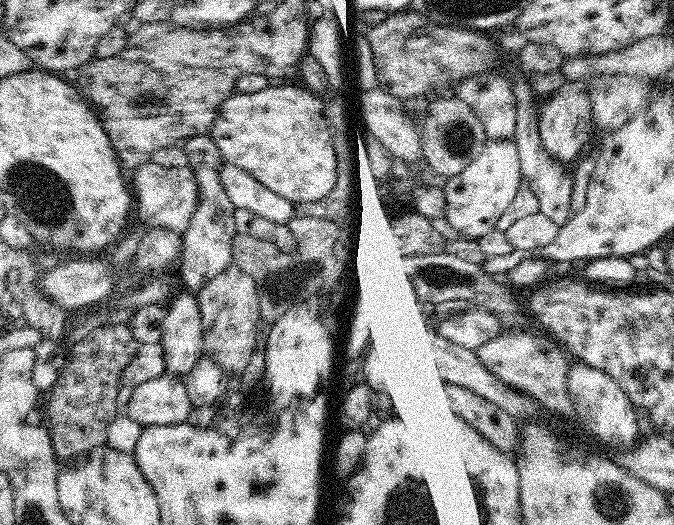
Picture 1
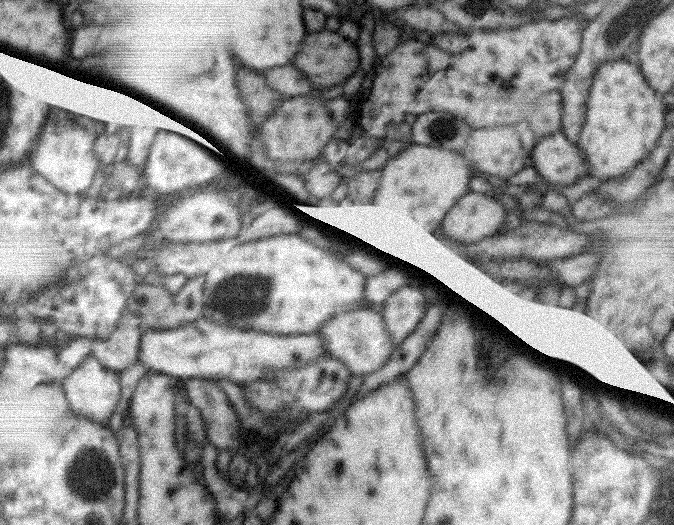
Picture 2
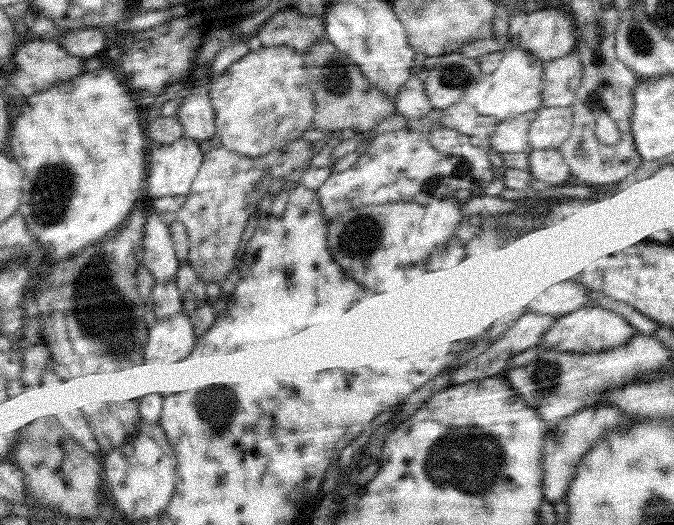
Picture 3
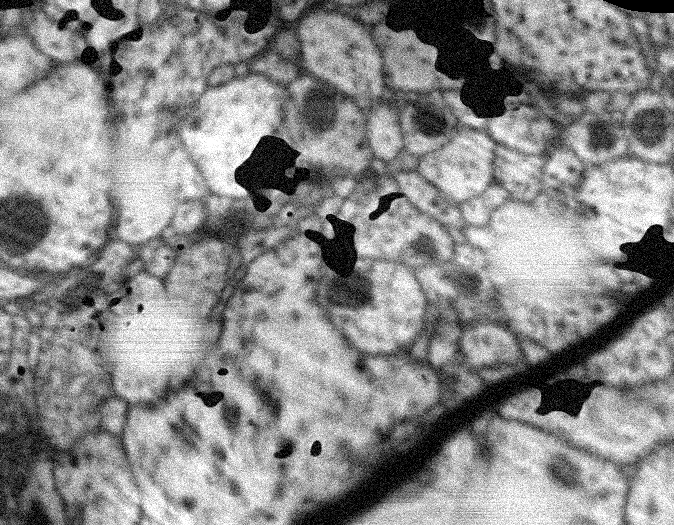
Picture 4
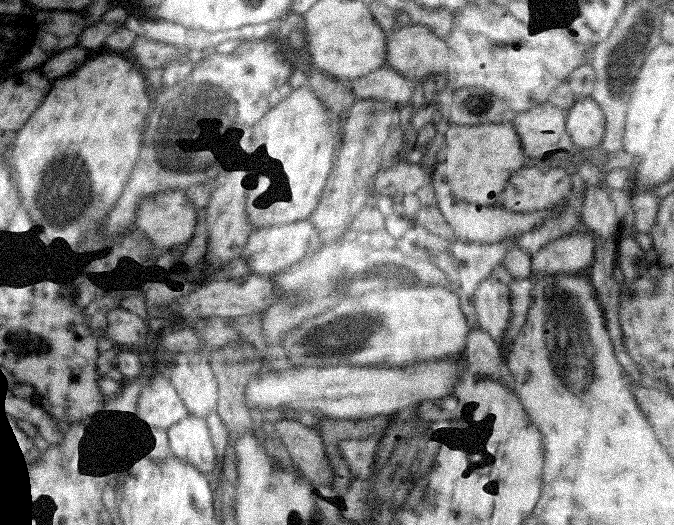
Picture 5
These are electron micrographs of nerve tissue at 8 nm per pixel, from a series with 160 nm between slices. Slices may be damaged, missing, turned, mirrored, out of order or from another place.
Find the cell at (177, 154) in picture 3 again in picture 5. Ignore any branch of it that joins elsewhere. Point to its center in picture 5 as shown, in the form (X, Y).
(168, 221)

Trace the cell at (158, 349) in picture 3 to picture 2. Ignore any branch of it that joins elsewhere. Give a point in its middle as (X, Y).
(28, 372)

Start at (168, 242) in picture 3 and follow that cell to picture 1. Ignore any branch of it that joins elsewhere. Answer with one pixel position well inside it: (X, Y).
(183, 336)

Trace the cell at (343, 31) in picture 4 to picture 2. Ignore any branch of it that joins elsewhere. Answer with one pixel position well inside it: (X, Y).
(265, 20)

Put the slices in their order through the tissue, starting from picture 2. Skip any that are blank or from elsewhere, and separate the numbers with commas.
2, 5, 1, 4, 3

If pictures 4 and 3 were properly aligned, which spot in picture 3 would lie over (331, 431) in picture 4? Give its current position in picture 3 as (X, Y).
(350, 408)

